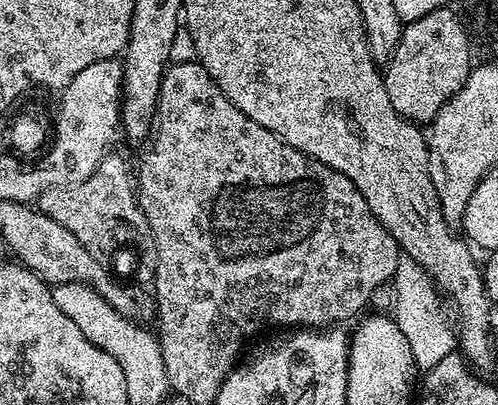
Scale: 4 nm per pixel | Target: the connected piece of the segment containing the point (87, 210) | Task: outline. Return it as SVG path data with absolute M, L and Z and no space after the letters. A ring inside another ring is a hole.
M108 152L91 176L76 186L51 186L37 199L38 209L43 213L53 216L57 224L65 224L77 240L87 251L96 256L111 254L118 246L135 246L139 253L139 270L147 276L154 275L157 256L155 255L155 237L151 231L151 226L147 222L147 217L143 214L143 209L139 206L139 195L137 193L136 183L133 181L133 170L127 167L127 162L116 152Z

